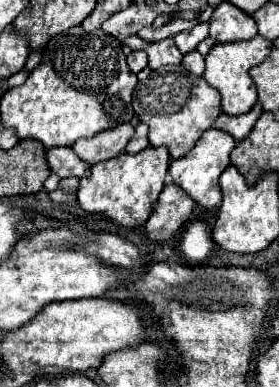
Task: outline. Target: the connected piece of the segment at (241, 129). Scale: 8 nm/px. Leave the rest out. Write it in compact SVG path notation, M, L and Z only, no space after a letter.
M257 103L257 105L255 105L249 113L245 113L245 115L227 115L227 113L221 113L221 115L215 119L213 127L215 127L215 129L221 129L221 131L229 133L233 139L241 141L241 139L245 139L245 137L251 133L251 129L253 129L253 125L257 123L261 111L263 111L263 109L261 109L261 105Z

